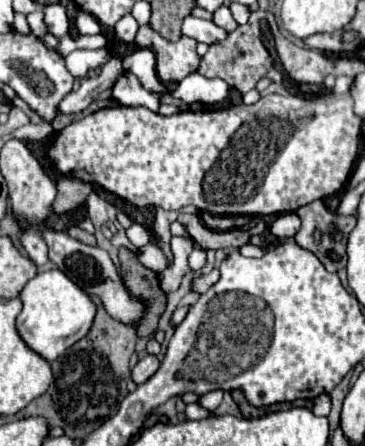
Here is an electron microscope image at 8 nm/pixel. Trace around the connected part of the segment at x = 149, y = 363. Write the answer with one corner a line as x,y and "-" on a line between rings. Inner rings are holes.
145,356
145,358
141,358
137,364
135,364
135,368
131,370
131,378
133,378
133,382
139,386
139,384
143,384
143,382
147,382
155,372
157,372
157,368
159,368
159,360
157,360
157,356

